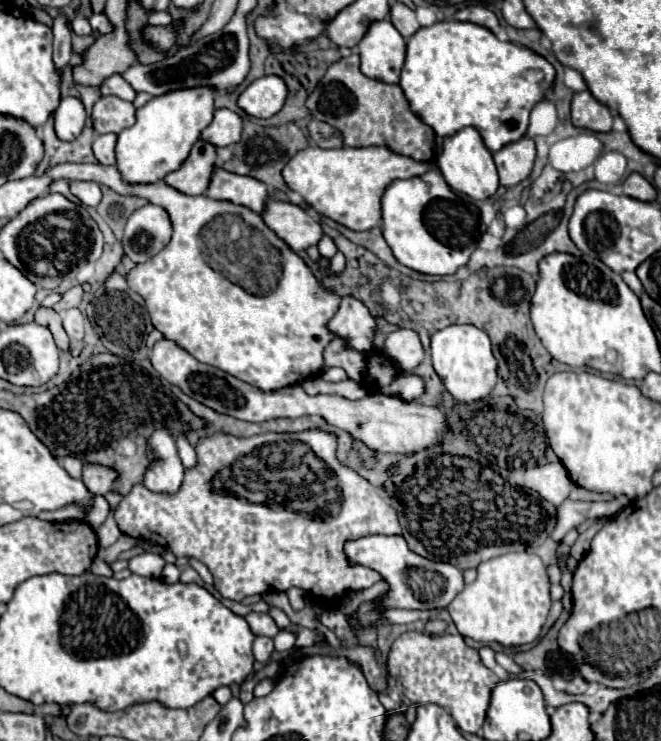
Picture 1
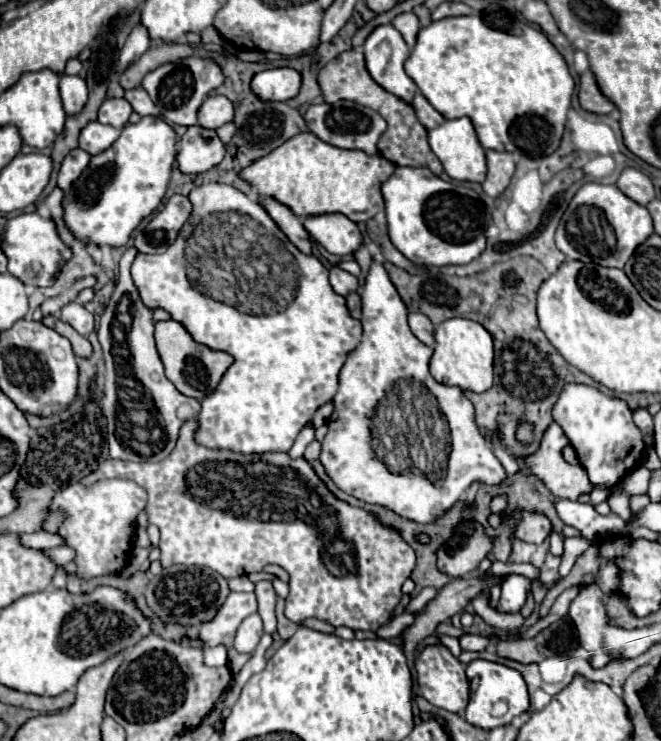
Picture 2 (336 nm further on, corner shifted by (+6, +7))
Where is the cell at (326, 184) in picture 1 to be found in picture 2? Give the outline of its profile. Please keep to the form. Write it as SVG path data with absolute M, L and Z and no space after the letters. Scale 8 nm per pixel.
M300 133L262 157L262 161L254 161L242 177L256 185L260 195L274 197L298 217L342 213L350 221L360 223L384 211L380 185L394 169L396 165L378 153L368 155L358 149L338 149L314 137L314 133Z

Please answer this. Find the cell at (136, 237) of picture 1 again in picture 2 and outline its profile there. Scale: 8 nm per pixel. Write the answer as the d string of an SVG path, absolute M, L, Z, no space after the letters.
M172 195L162 211L134 237L134 247L140 253L164 253L178 237L180 227L190 217L192 205L184 195Z

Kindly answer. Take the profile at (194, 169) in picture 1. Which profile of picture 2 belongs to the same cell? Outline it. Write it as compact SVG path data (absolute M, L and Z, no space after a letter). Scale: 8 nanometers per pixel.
M192 125L180 139L180 151L176 157L178 169L186 175L210 171L224 159L224 153L226 147L218 139L216 131Z

